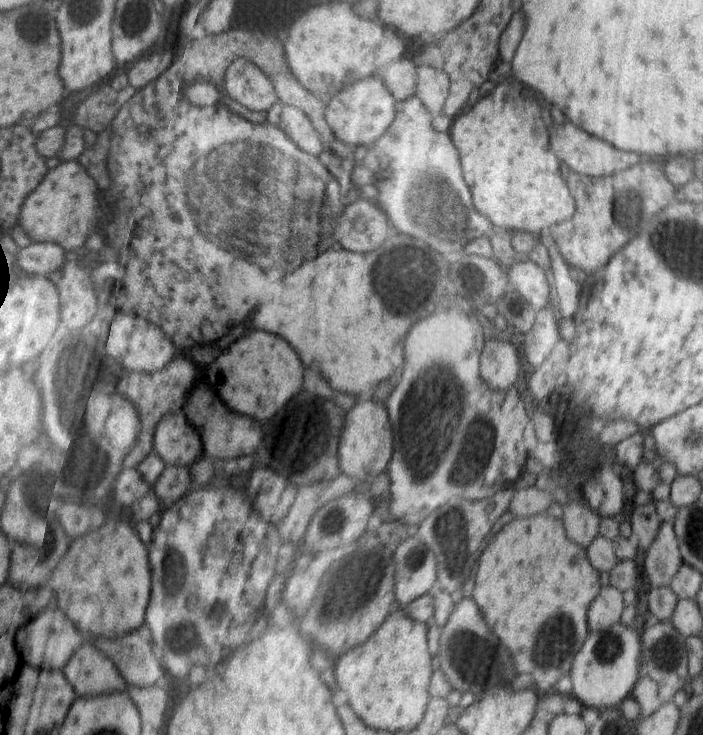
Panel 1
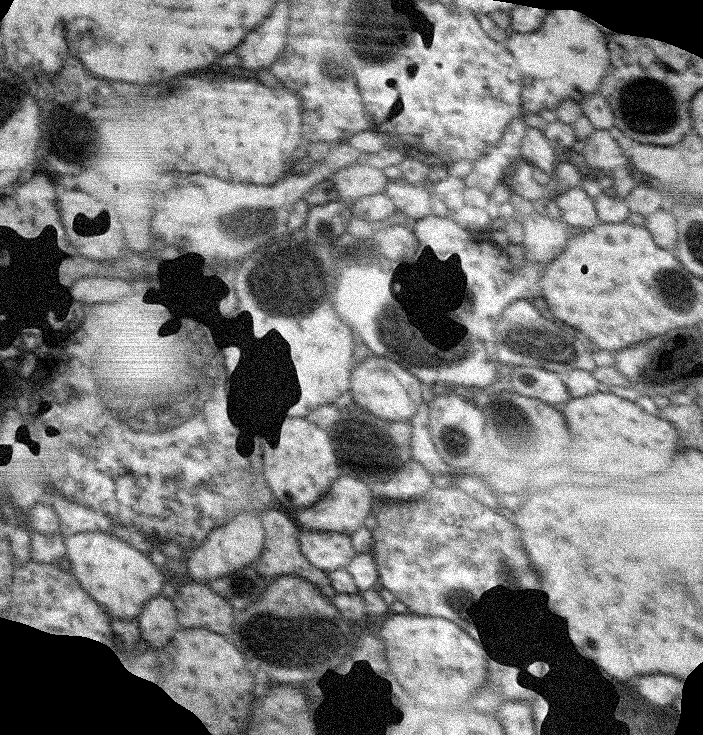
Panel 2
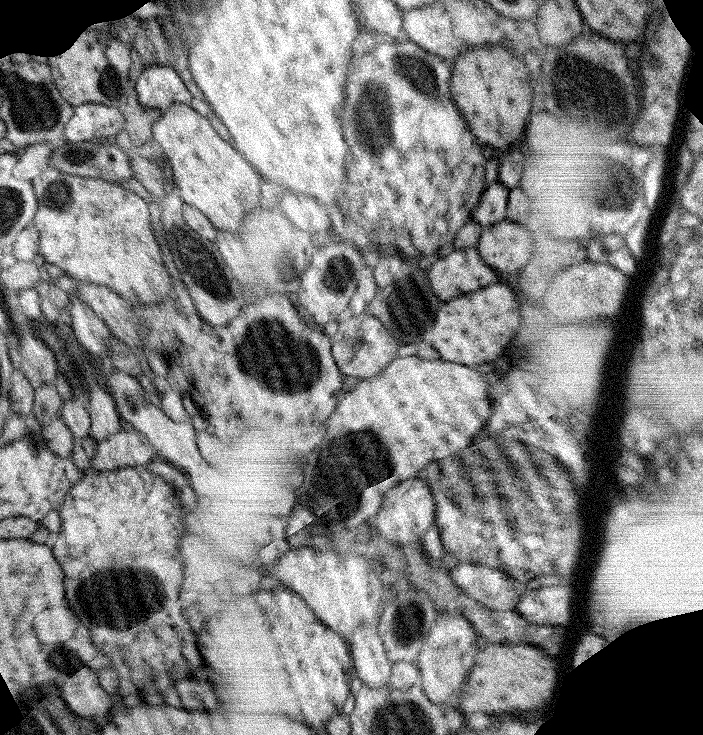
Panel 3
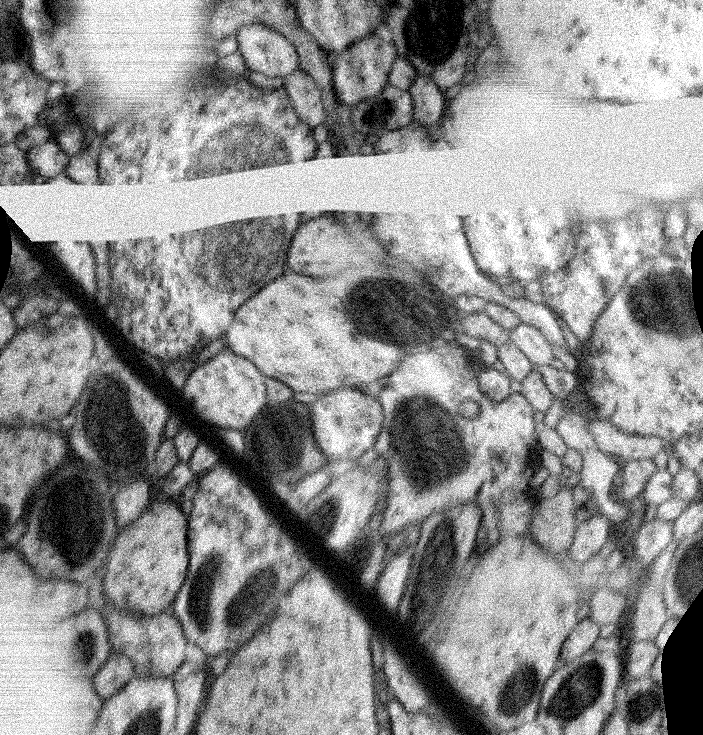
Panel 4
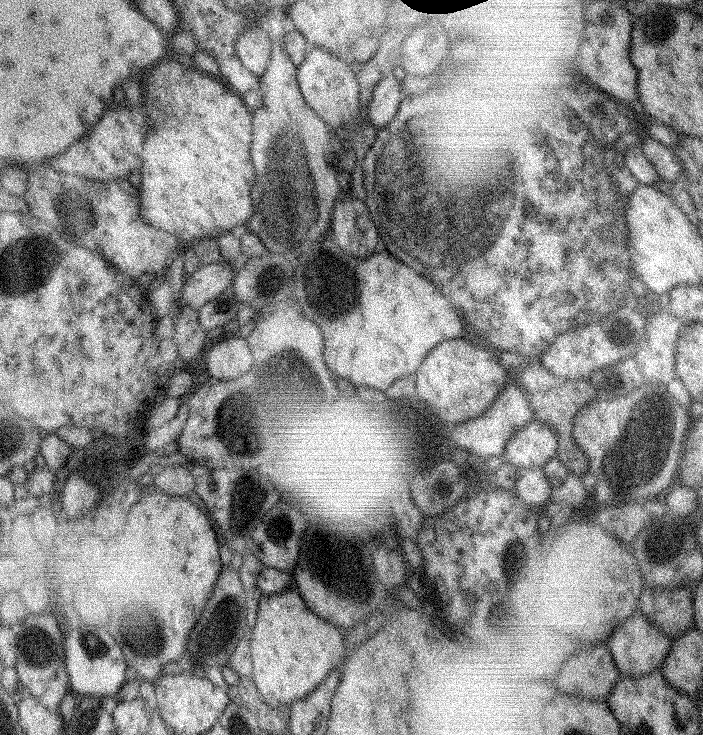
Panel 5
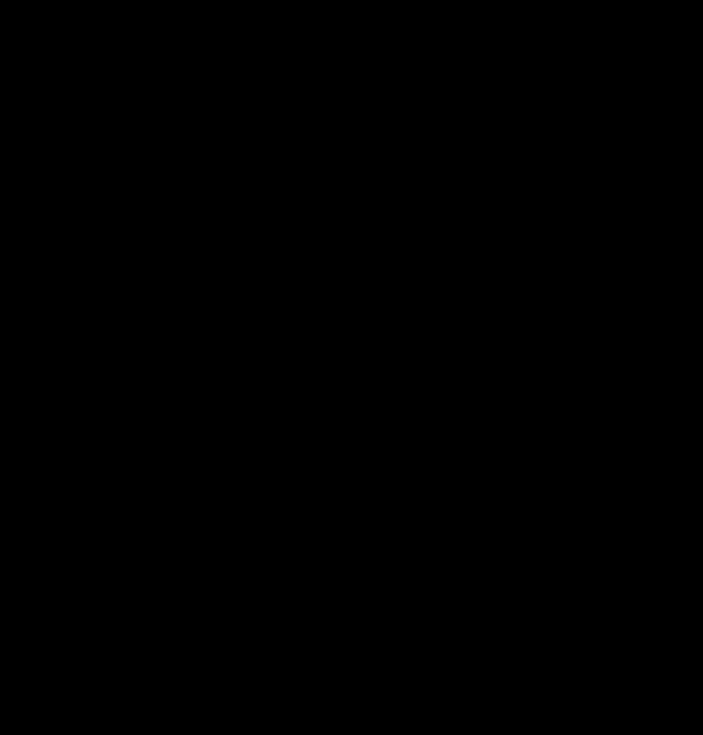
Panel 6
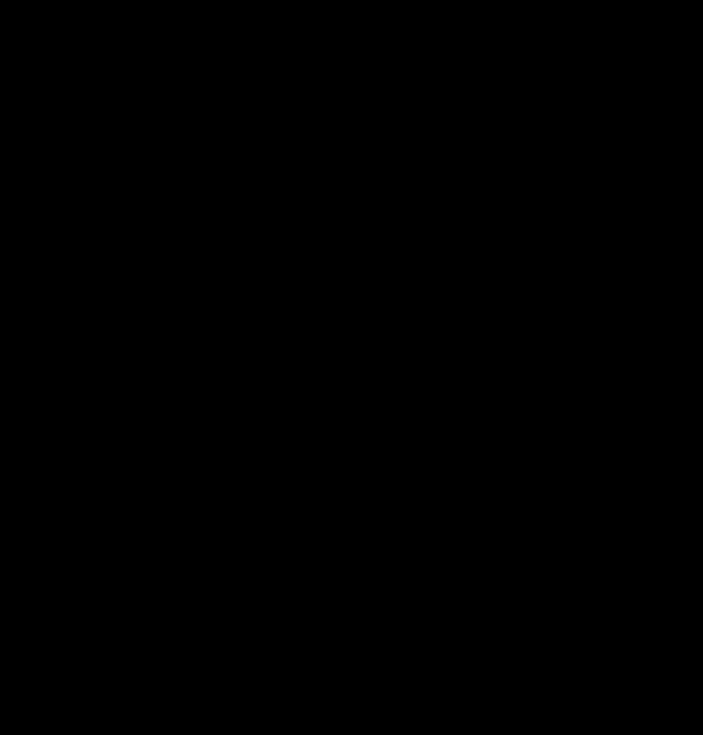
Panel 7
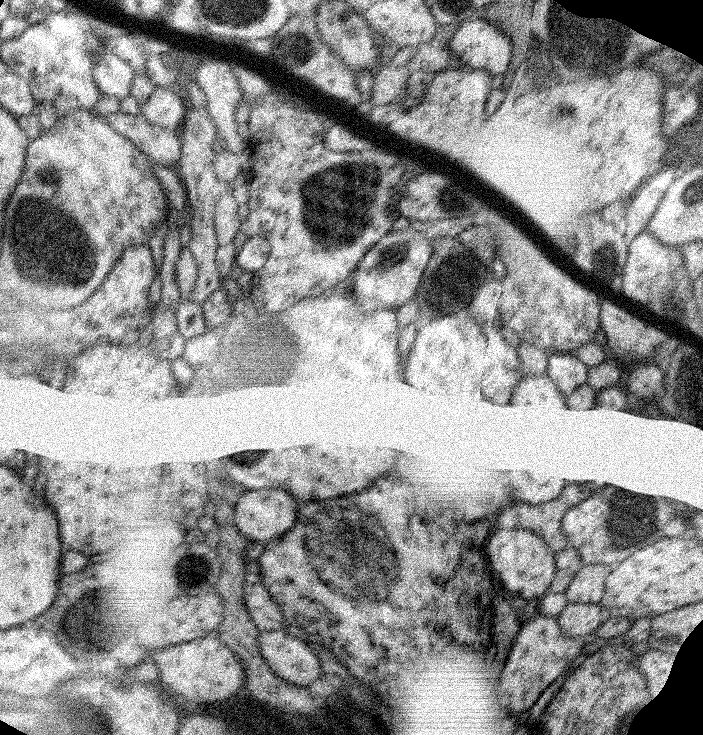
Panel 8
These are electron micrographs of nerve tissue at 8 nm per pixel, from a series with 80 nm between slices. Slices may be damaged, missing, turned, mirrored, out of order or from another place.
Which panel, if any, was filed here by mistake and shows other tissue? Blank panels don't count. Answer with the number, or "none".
none

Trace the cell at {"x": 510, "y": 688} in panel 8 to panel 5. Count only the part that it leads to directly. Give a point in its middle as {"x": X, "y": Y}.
{"x": 667, "y": 247}

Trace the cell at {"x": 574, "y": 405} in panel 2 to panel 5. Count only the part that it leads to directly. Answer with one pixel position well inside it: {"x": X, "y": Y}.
{"x": 293, "y": 646}

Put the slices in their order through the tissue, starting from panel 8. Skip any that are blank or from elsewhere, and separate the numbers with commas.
8, 3, 4, 2, 1, 5

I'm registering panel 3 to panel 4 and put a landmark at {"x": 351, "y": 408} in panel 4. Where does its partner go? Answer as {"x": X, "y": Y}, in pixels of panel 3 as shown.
{"x": 359, "y": 357}

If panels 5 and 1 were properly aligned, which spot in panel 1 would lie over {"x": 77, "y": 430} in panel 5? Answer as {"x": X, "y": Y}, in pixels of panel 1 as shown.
{"x": 616, "y": 431}

